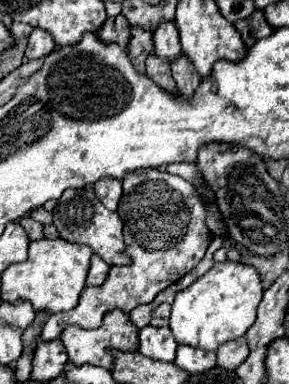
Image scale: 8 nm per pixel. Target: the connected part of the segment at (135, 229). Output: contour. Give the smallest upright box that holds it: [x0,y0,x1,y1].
[42,169,212,341]

